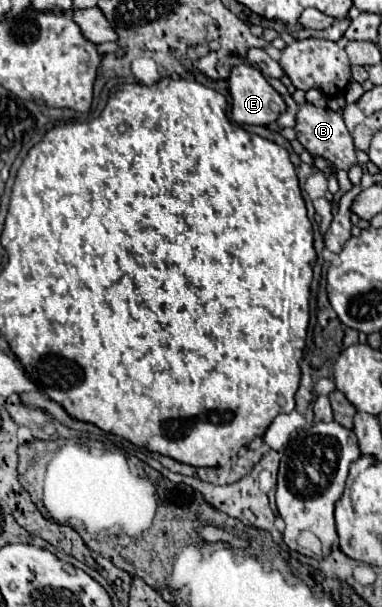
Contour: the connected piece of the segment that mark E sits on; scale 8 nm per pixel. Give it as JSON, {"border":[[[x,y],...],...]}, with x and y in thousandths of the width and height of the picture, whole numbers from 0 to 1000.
{"border":[[[652,104],[605,114],[599,153],[610,160],[605,196],[626,206],[709,206],[751,183],[741,160]]]}

